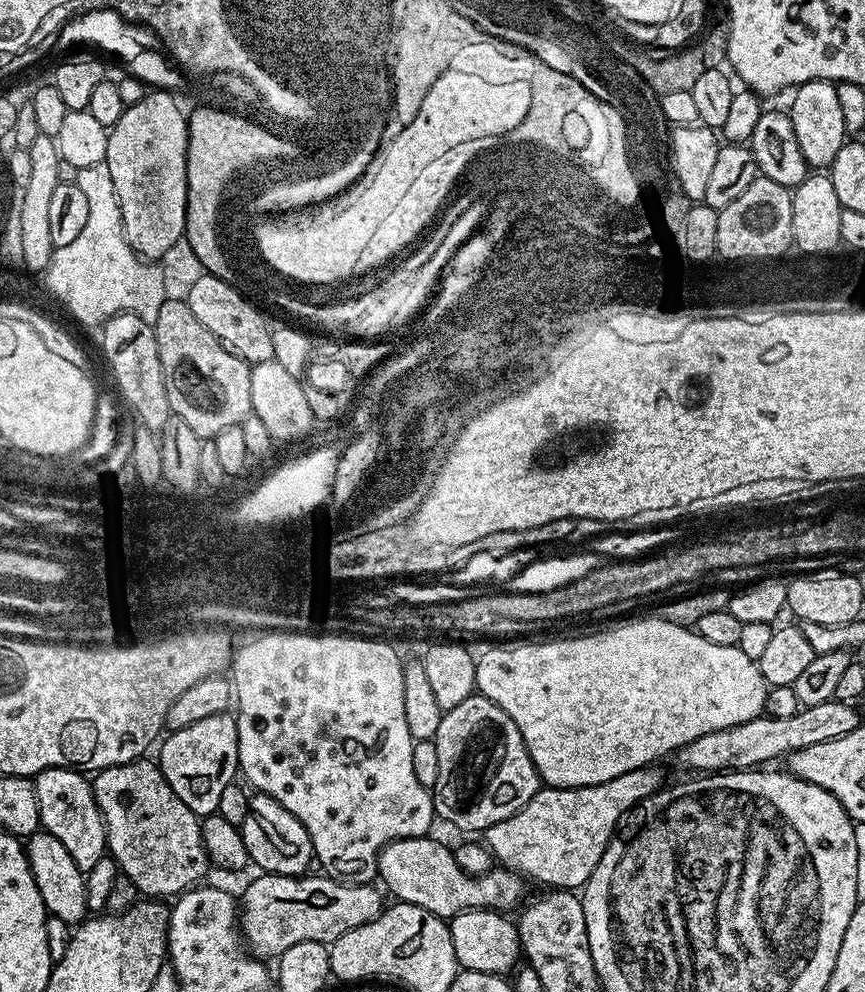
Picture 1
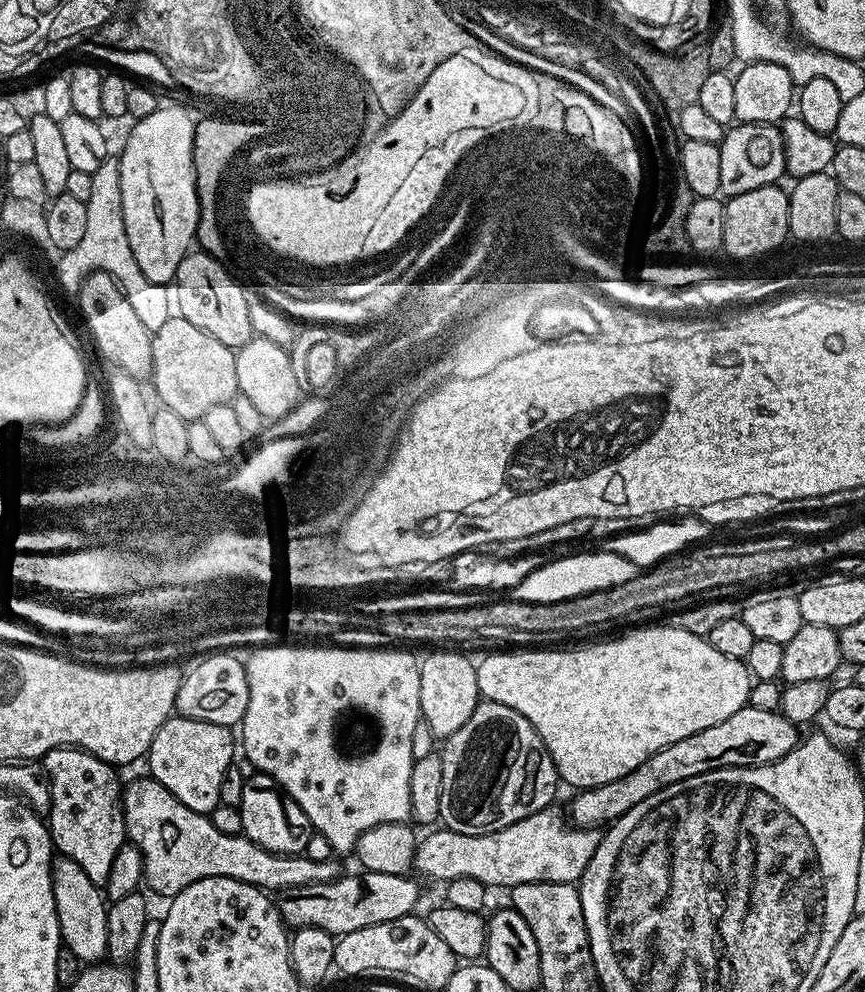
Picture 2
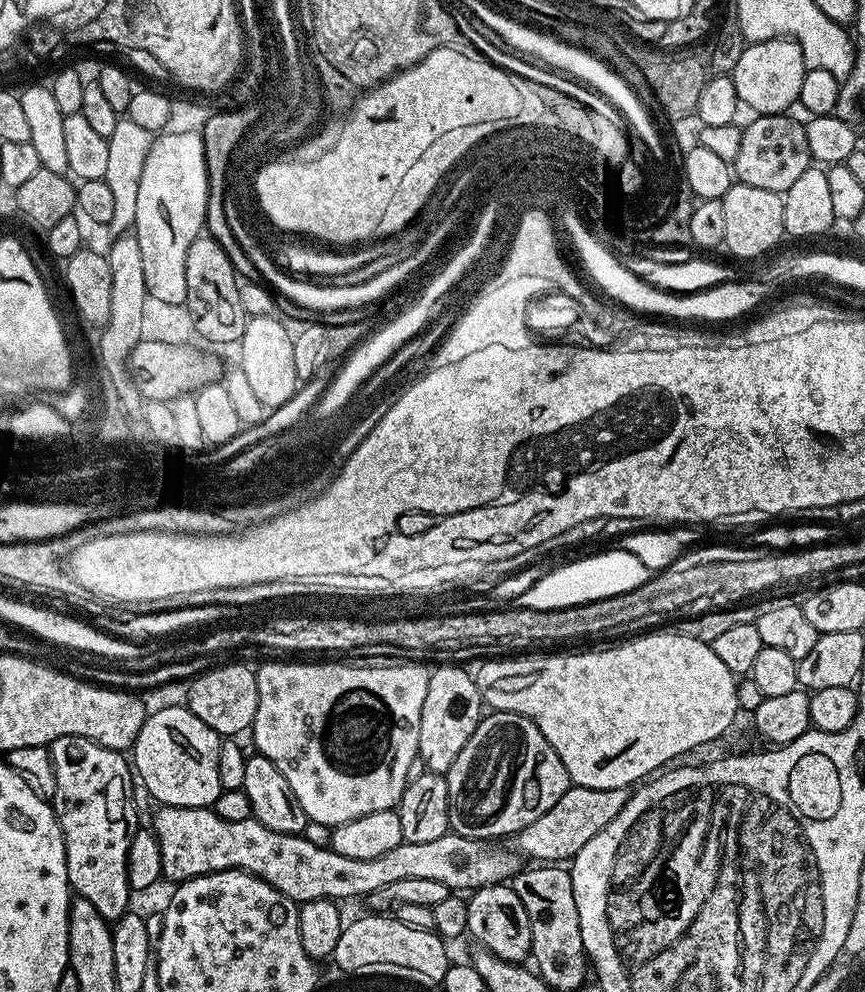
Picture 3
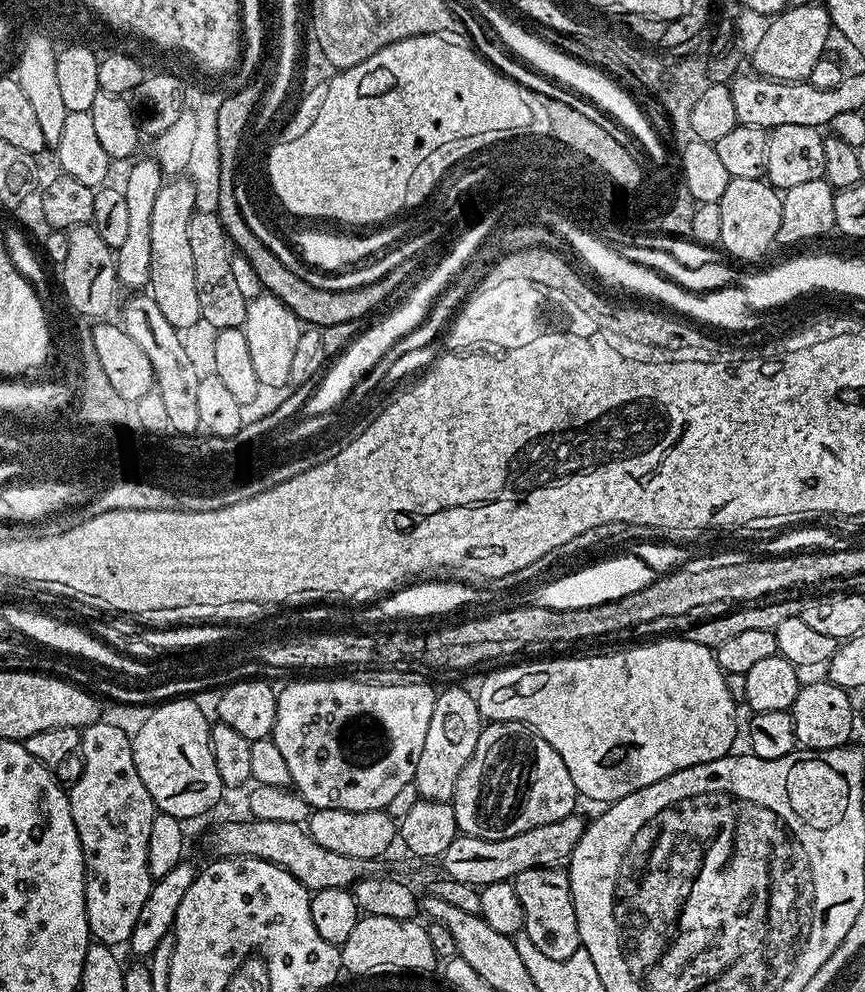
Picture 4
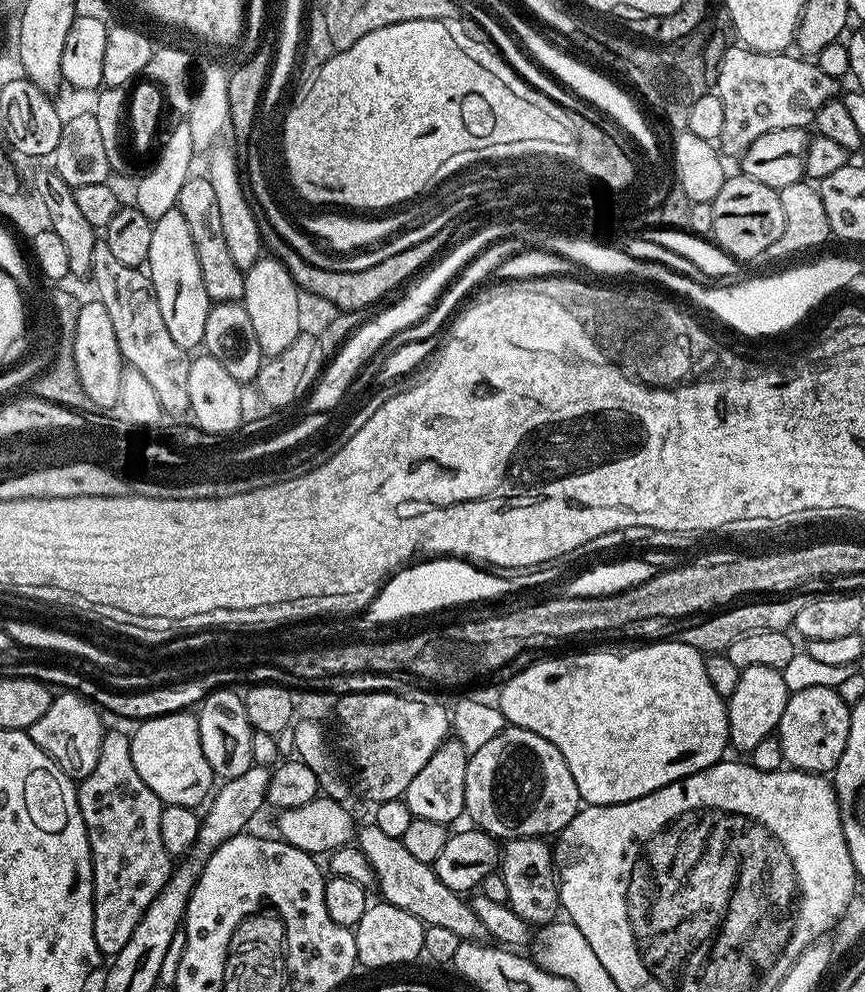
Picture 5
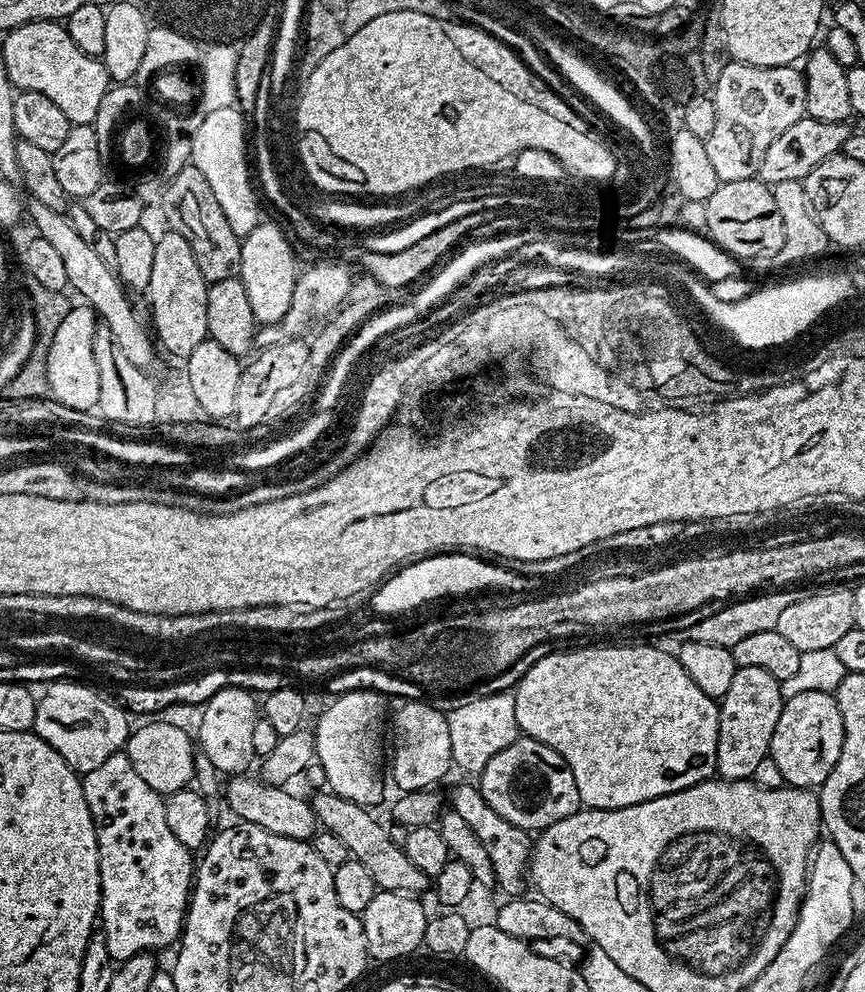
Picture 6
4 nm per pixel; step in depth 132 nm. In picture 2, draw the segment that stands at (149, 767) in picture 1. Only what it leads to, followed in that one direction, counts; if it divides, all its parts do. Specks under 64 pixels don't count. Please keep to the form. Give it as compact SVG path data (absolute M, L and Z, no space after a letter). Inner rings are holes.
M157 780L127 781L122 795L124 835L127 843L138 846L142 854L144 884L149 893L171 898L202 878L225 876L280 894L289 888L330 882L341 875L342 869L332 860L315 860L312 854L279 856L250 842L243 834L222 834L205 813L187 808Z

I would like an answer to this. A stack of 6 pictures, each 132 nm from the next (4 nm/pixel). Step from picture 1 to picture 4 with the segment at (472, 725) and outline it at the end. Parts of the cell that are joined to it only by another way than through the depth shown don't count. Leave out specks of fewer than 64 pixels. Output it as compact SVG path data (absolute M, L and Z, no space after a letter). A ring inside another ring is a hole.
M493 720L480 730L470 762L458 774L450 801L457 829L474 838L514 838L534 826L546 826L577 811L578 793L566 762L529 724Z

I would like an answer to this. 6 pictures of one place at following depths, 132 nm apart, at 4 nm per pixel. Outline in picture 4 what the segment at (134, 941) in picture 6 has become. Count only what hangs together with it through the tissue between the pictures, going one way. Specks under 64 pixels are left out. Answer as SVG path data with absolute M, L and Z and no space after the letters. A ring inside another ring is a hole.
M101 718L95 724L87 724L80 734L80 757L84 760L80 777L70 785L68 801L74 826L78 830L78 842L82 846L84 859L84 901L88 931L93 941L109 946L117 946L131 941L134 922L142 910L142 902L150 894L153 886L152 875L146 862L146 846L150 842L150 822L157 814L142 778L134 766L132 736L124 733L107 718Z

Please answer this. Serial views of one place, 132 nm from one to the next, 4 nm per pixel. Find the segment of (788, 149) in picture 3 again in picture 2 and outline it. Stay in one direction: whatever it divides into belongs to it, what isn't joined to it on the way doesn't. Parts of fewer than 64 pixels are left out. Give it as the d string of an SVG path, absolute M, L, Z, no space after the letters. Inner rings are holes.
M741 124L731 125L724 133L719 143L719 157L721 159L721 173L719 174L719 193L723 197L737 196L747 190L757 189L758 186L776 184L780 176L786 172L784 140L779 127L771 124Z

